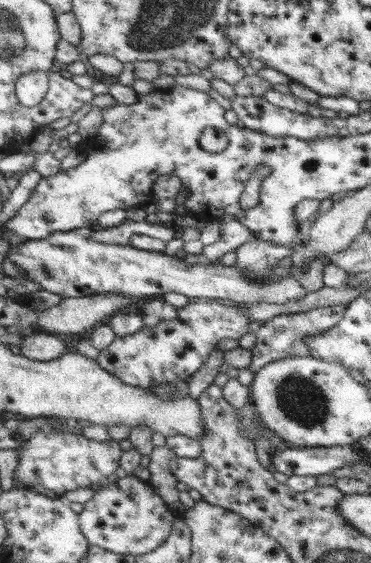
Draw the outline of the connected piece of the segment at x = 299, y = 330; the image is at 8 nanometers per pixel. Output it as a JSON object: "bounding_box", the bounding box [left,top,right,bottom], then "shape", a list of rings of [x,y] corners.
{"bounding_box":[249,304,348,373],"shape":[[[343,304],[333,305],[325,308],[313,308],[309,311],[295,312],[277,315],[268,321],[265,321],[261,328],[257,331],[256,345],[253,352],[255,358],[253,364],[249,366],[249,370],[258,373],[261,369],[265,368],[268,364],[287,357],[306,357],[313,356],[311,350],[307,349],[305,338],[307,336],[317,336],[321,332],[327,332],[331,328],[335,328],[341,324],[348,312],[348,306]]]}

